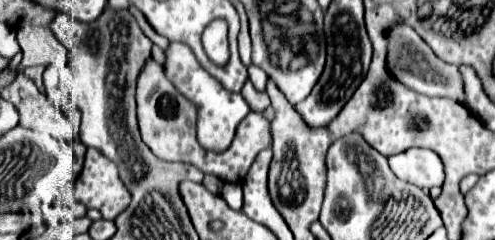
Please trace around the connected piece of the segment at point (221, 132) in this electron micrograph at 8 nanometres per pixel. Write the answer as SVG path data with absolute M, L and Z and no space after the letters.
M171 43L169 49L165 51L167 63L165 63L165 73L171 79L171 83L197 107L197 139L205 149L211 151L223 151L231 145L235 129L239 121L251 111L247 101L243 101L241 93L231 93L229 89L223 89L215 77L211 77L197 61L197 57L187 49L183 43Z

